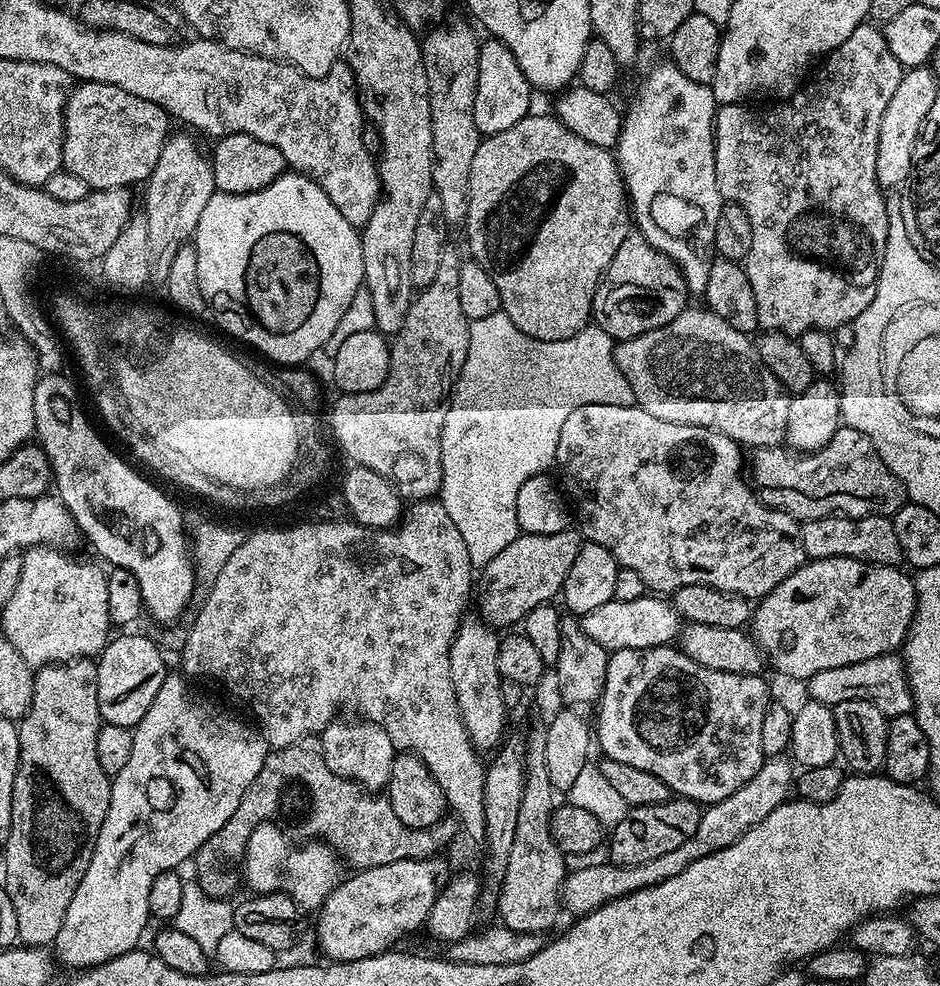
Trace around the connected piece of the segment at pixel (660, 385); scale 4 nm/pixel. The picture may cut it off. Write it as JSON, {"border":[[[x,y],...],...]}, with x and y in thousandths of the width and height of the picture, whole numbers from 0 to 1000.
{"border":[[[736,311],[700,335],[654,350],[655,370],[670,387],[677,410],[709,428],[762,434],[800,456],[833,451],[839,399],[809,366],[797,338],[781,335],[752,311]]]}

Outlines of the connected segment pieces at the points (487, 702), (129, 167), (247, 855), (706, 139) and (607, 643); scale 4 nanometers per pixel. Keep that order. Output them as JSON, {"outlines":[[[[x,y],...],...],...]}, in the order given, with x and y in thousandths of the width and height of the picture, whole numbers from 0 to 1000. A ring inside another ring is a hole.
{"outlines":[[[[495,627],[490,629],[483,651],[479,655],[479,688],[483,692],[483,704],[487,708],[487,720],[507,761],[527,761],[538,746],[538,719],[534,706],[534,687],[530,680],[532,650],[529,638],[510,627]]],[[[95,81],[82,84],[73,92],[72,106],[68,109],[68,143],[66,144],[67,173],[79,176],[82,181],[87,181],[87,185],[91,185],[95,192],[98,193],[109,191],[136,191],[137,189],[141,189],[140,187],[152,188],[156,184],[159,176],[164,172],[164,168],[168,168],[168,156],[172,156],[172,148],[179,143],[181,137],[179,126],[181,127],[181,119],[171,105],[155,103],[155,99],[147,99],[143,95],[134,95],[134,91],[130,91],[126,87],[117,87],[109,83],[96,83]]],[[[288,834],[276,836],[268,843],[264,851],[264,858],[260,861],[259,896],[261,892],[268,900],[267,904],[272,907],[301,905],[320,923],[339,922],[346,911],[362,898],[364,873],[350,856],[344,854],[310,856],[301,846],[303,847],[295,837]]],[[[714,63],[698,65],[685,77],[672,108],[660,127],[660,141],[653,157],[664,182],[664,194],[668,197],[670,219],[691,249],[713,261],[727,278],[735,299],[748,299],[754,286],[755,270],[762,262],[762,230],[768,210],[764,193],[764,181],[760,172],[760,148],[762,147],[762,111],[764,106],[756,88],[730,79],[721,67]]],[[[686,602],[670,611],[651,608],[636,619],[616,626],[619,639],[646,657],[648,662],[657,659],[683,659],[684,657],[704,657],[714,654],[722,646],[726,630],[710,608],[698,602]]]]}

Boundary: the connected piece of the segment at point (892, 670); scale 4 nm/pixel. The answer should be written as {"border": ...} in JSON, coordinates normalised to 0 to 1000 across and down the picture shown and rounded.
{"border":[[[941,663],[934,667],[921,667],[921,671],[909,671],[904,675],[887,675],[887,680],[870,680],[857,691],[859,705],[865,710],[887,716],[891,712],[920,710],[938,720],[943,727],[965,726],[970,722],[970,701],[966,684],[956,664]]]}

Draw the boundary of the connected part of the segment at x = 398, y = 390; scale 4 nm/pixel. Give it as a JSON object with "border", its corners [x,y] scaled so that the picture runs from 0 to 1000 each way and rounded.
{"border":[[[472,255],[462,286],[446,293],[438,309],[434,311],[428,331],[419,338],[409,390],[393,398],[359,401],[359,406],[347,421],[347,430],[356,453],[362,453],[374,466],[376,472],[398,477],[410,487],[417,488],[421,498],[434,509],[461,506],[470,493],[472,415],[477,413],[481,392],[485,390],[496,367],[496,355],[500,348],[499,325],[496,318],[491,318],[487,303],[487,274],[491,260],[481,255]]]}

